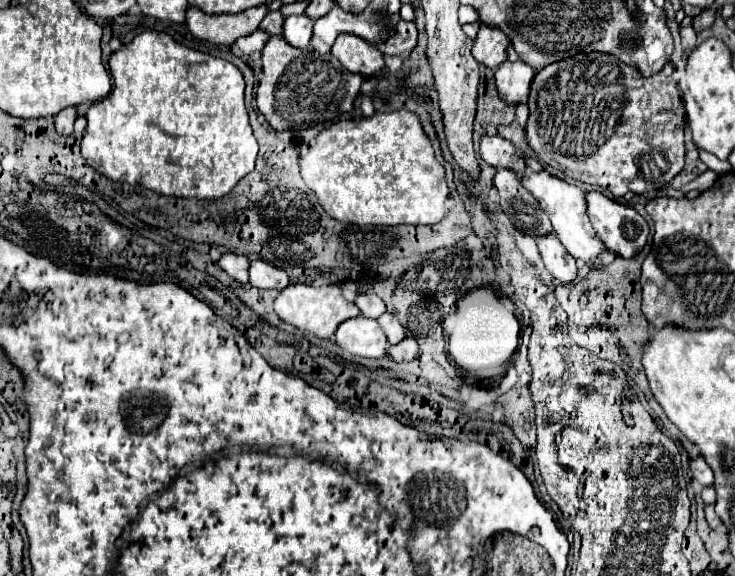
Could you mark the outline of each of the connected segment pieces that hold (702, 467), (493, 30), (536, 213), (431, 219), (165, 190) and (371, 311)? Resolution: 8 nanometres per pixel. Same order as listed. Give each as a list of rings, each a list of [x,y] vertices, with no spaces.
[[[696,457],[690,461],[690,469],[692,469],[692,475],[694,479],[698,479],[704,487],[710,487],[714,483],[714,475],[712,475],[712,469],[706,465],[706,461],[702,457]]]
[[[480,23],[480,31],[474,39],[472,55],[478,59],[478,63],[496,69],[498,63],[506,59],[506,47],[508,47],[508,37],[502,33],[498,27],[490,27]]]
[[[498,169],[494,175],[494,187],[500,197],[500,209],[516,229],[532,237],[552,231],[548,215],[544,215],[538,201],[520,185],[514,171]]]
[[[400,109],[392,113],[374,113],[360,121],[344,119],[324,129],[316,143],[300,157],[304,183],[316,193],[318,203],[330,217],[354,225],[434,225],[446,215],[446,199],[450,195],[444,179],[446,169],[434,157],[432,143],[424,133],[418,115]]]
[[[144,31],[138,37],[134,37],[134,41],[130,45],[124,45],[120,51],[112,53],[108,65],[110,65],[110,73],[114,79],[114,87],[112,87],[108,97],[92,103],[92,107],[88,109],[88,115],[86,115],[88,125],[86,125],[84,137],[80,141],[82,157],[86,159],[86,163],[92,169],[102,173],[110,181],[140,185],[140,187],[156,191],[158,195],[184,197],[184,199],[220,199],[220,197],[228,195],[242,177],[246,177],[248,173],[254,171],[254,161],[258,155],[258,143],[252,135],[252,129],[248,123],[248,113],[244,107],[244,77],[236,65],[232,65],[224,59],[218,59],[218,57],[188,49],[188,47],[176,43],[168,33],[158,33],[158,31]]]
[[[364,293],[364,295],[358,295],[358,297],[354,299],[354,303],[356,303],[356,307],[360,309],[360,313],[362,313],[364,317],[372,317],[372,319],[380,317],[380,315],[386,311],[386,307],[384,307],[384,303],[382,303],[382,299],[380,299],[378,295],[368,295],[368,293]]]

